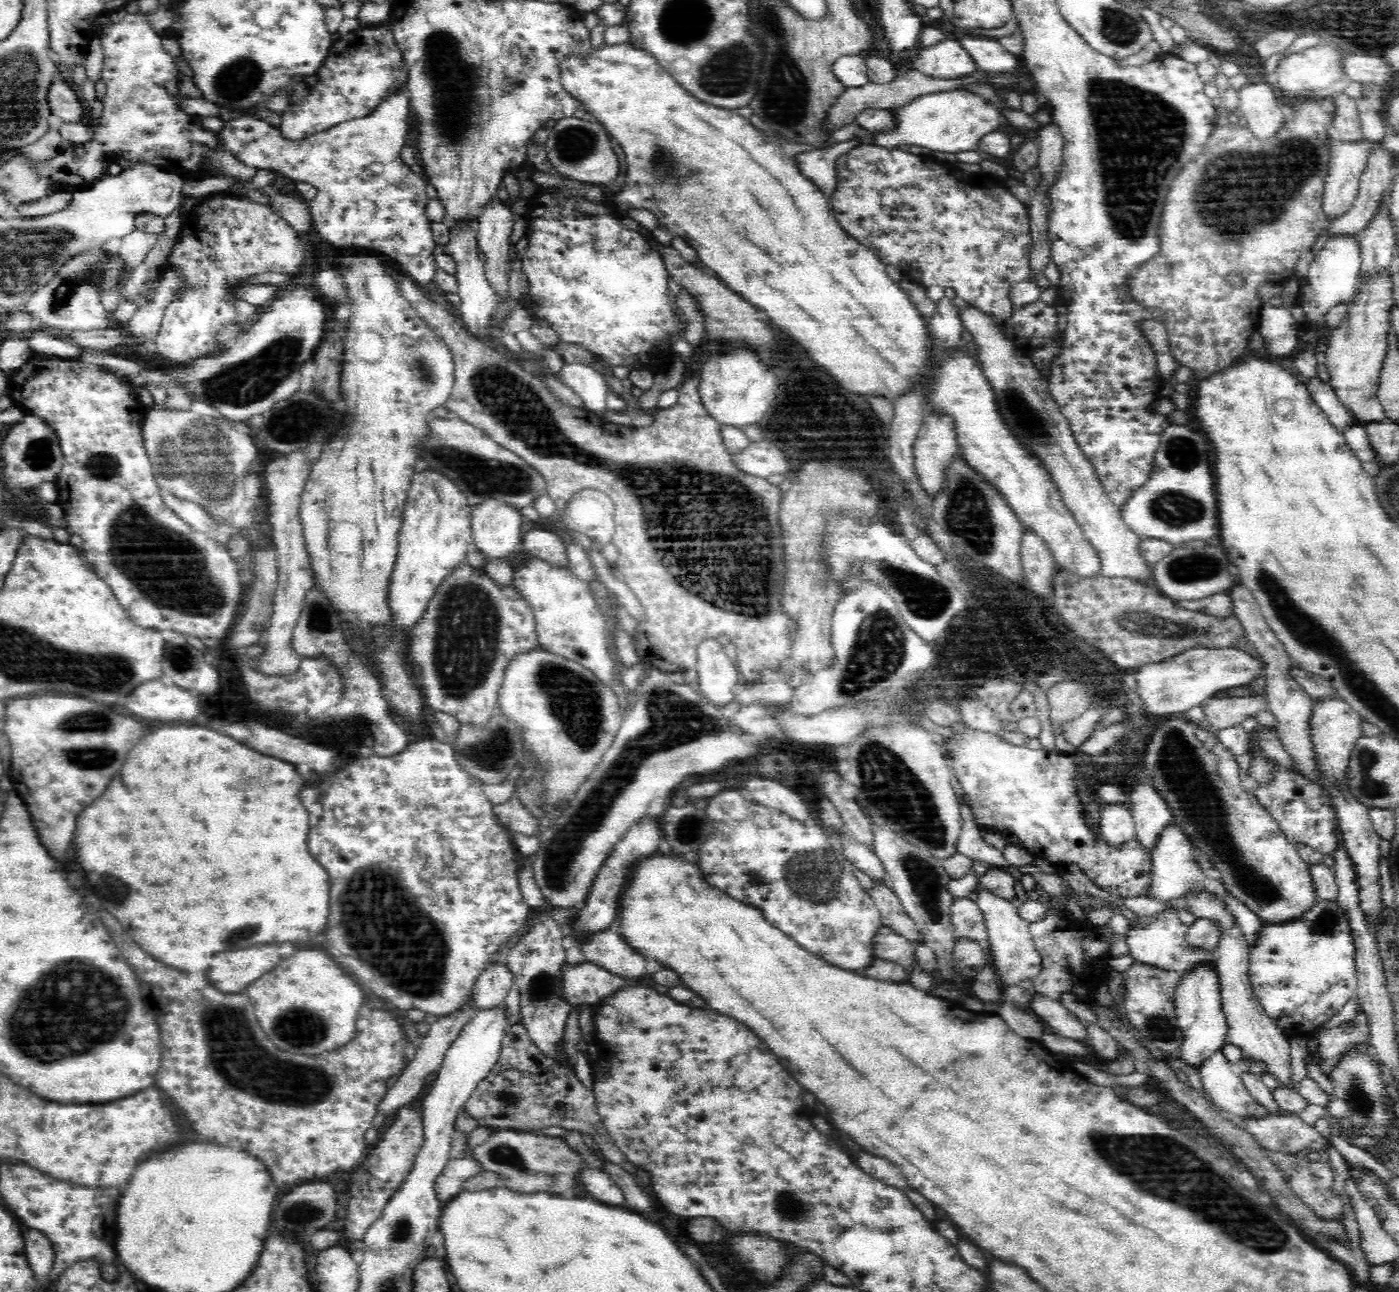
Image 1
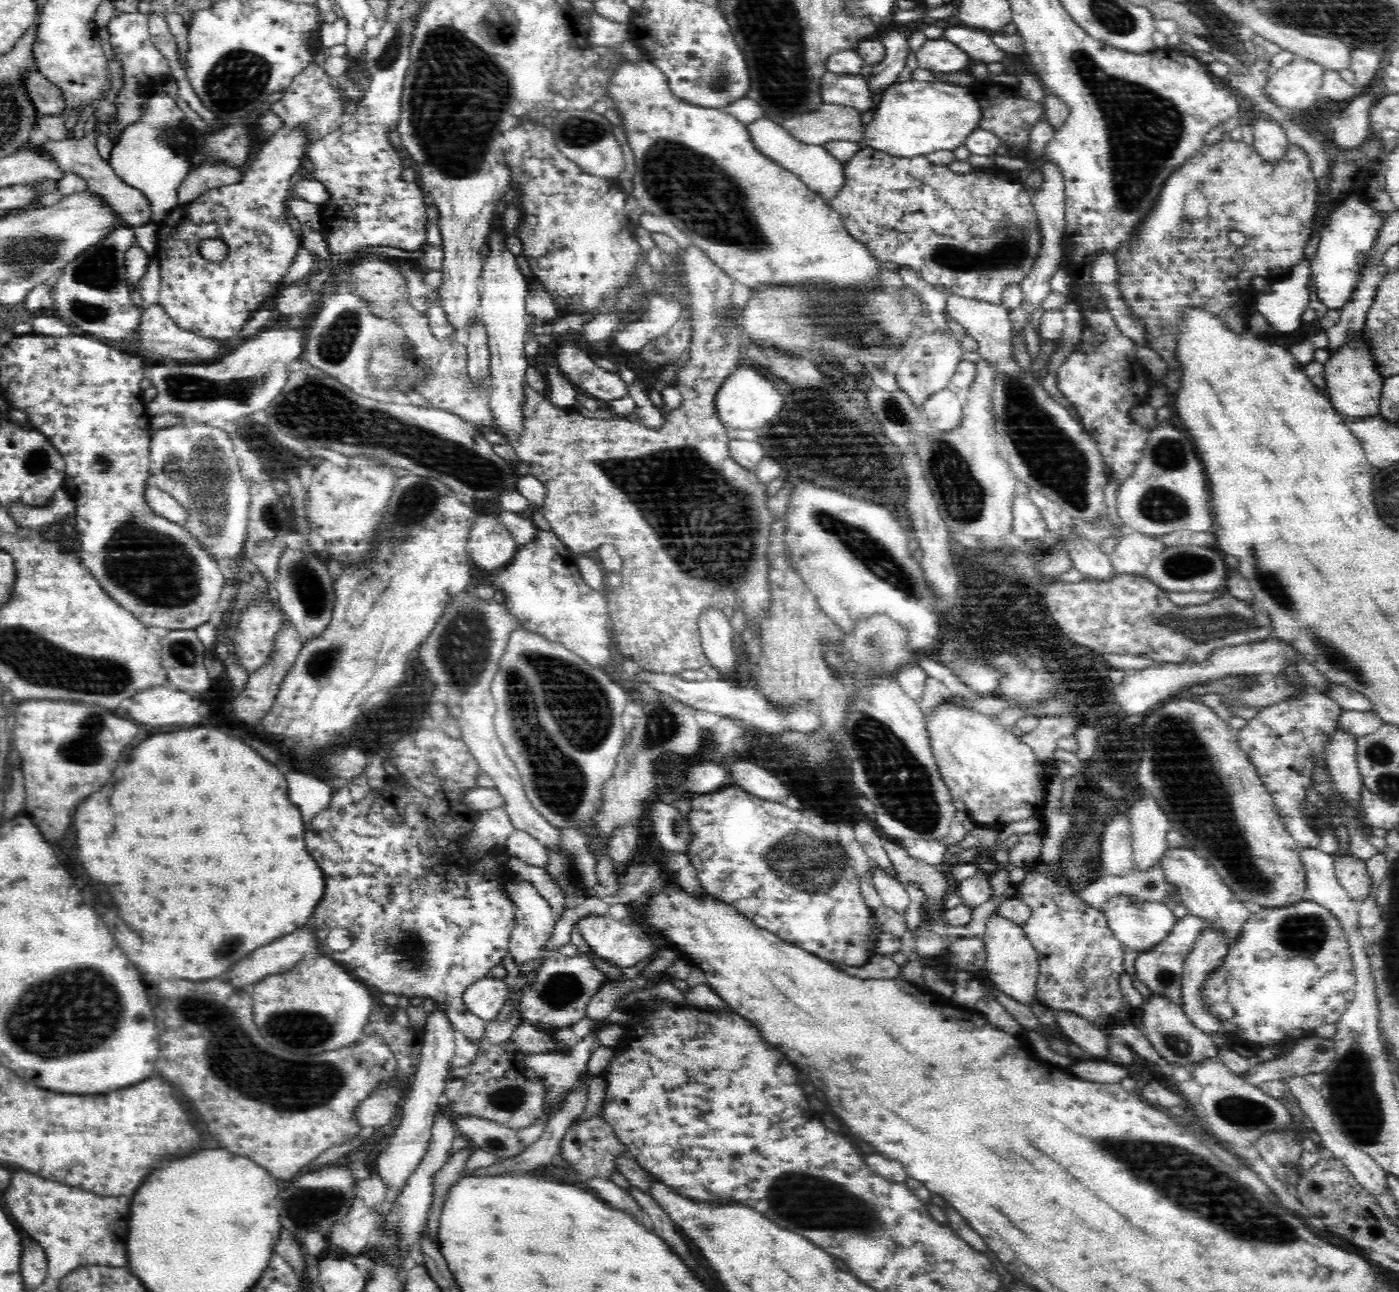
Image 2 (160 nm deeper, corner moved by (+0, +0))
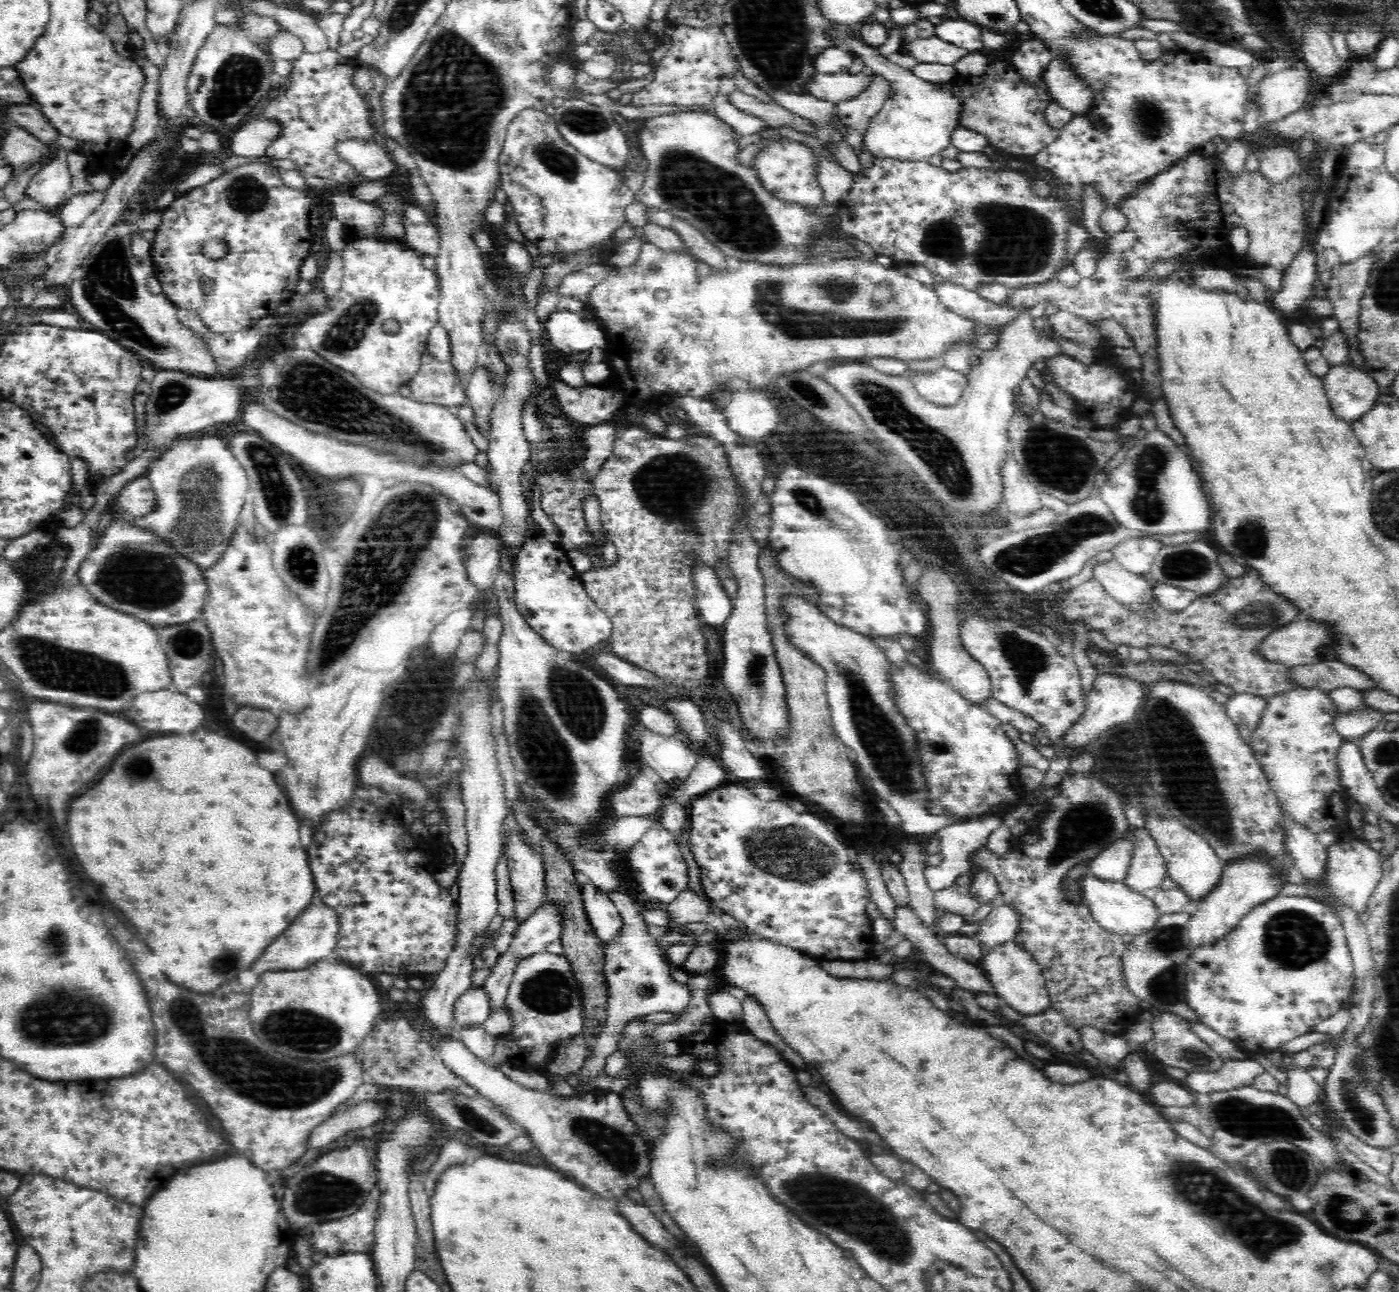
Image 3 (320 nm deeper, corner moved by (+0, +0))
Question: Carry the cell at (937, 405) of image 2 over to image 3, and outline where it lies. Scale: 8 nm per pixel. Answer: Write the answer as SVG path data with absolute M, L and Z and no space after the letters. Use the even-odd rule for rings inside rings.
M941 362L925 371L909 368L905 375L920 396L942 408L956 404L964 388L968 386L966 375L946 367Z

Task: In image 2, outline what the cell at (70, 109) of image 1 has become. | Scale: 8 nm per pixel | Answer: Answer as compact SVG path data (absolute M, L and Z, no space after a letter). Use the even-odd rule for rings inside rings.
M31 72L27 77L26 87L35 102L39 115L61 115L62 110L66 108L60 89L50 83L42 74Z

